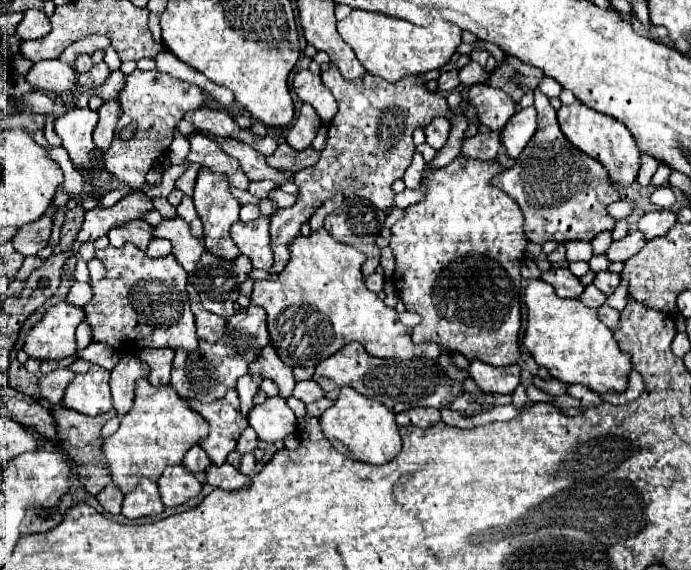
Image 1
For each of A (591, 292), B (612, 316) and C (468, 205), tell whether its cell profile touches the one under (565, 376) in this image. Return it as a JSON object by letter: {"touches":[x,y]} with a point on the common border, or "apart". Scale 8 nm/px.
{"A":{"touches":[587,305]},"B":{"touches":[602,321]},"C":{"touches":[523,291]}}

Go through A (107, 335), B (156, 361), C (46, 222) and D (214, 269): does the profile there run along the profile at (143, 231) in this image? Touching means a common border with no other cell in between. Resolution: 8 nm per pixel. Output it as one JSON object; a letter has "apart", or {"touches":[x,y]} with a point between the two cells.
{"A":{"touches":[130,243]},"B":"apart","C":"apart","D":"apart"}

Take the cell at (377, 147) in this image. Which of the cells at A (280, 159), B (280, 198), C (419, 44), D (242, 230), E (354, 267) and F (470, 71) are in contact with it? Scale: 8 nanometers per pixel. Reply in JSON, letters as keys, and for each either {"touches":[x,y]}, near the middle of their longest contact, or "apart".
{"A":{"touches":[309,166]},"B":{"touches":[290,206]},"C":{"touches":[389,81]},"D":{"touches":[270,243]},"E":{"touches":[289,253]},"F":"apart"}

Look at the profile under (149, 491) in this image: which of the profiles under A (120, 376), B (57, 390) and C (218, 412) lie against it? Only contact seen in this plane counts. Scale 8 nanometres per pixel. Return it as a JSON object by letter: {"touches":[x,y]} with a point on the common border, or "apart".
{"A":"apart","B":"apart","C":"apart"}

